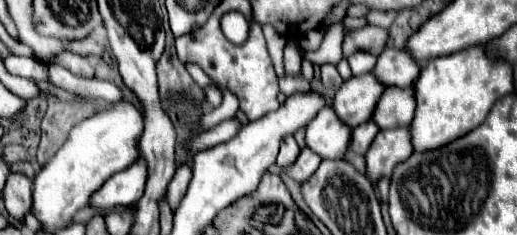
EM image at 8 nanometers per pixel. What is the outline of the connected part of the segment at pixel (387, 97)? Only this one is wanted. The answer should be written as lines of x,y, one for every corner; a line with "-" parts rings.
387,87
375,107
375,121
381,129
393,129
395,125
409,125
415,115
415,89
411,87

